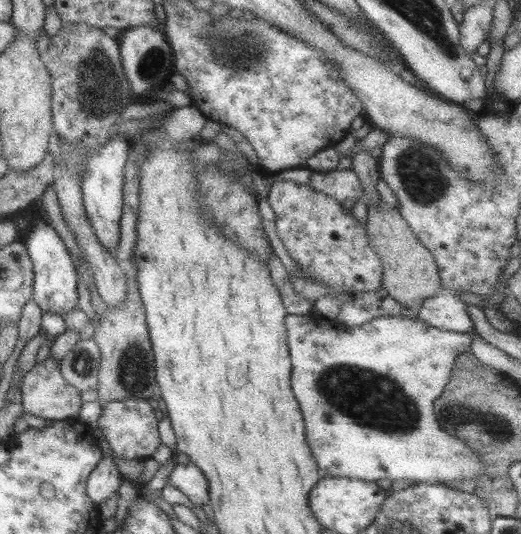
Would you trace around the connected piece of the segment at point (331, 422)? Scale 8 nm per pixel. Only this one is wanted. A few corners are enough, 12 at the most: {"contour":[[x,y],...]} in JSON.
{"contour":[[284,316],[320,478],[483,473],[432,401],[470,334]]}

